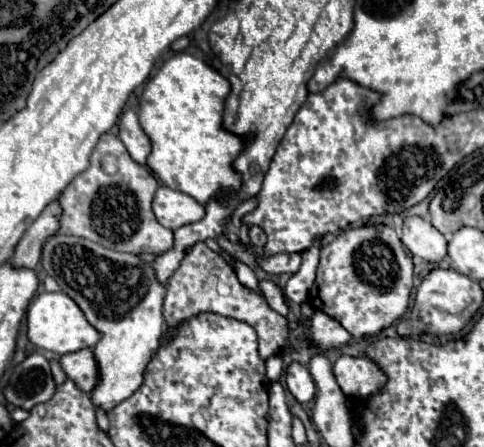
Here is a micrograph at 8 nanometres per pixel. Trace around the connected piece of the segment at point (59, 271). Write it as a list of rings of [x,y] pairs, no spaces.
[[[54,235],[44,243],[42,267],[76,301],[88,323],[102,333],[102,339],[94,347],[98,383],[90,391],[90,401],[96,409],[110,413],[112,407],[128,399],[142,385],[144,369],[160,345],[166,287],[156,281],[152,265],[138,255],[118,253],[70,235]]]

